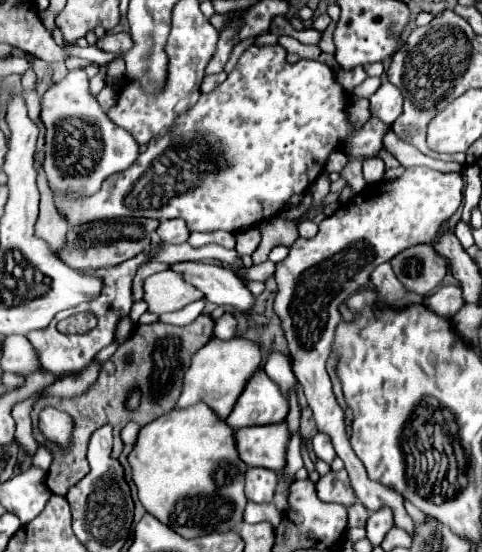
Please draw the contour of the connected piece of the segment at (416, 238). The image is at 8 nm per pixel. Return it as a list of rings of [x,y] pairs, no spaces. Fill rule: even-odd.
[[[423,166],[405,168],[405,172],[395,180],[379,182],[377,186],[369,184],[327,216],[319,224],[315,238],[299,238],[289,248],[289,256],[277,264],[275,272],[279,286],[275,312],[279,314],[285,330],[293,372],[297,382],[303,386],[319,432],[331,436],[337,456],[345,462],[345,470],[359,502],[369,510],[389,506],[395,514],[395,526],[407,530],[409,534],[413,534],[413,520],[403,508],[403,496],[381,482],[371,480],[363,462],[359,462],[349,446],[345,414],[331,390],[331,378],[325,370],[325,362],[331,354],[335,328],[341,322],[339,306],[353,292],[359,292],[369,284],[369,276],[379,264],[389,262],[405,248],[433,242],[443,222],[447,222],[461,206],[463,186],[465,182],[459,172],[443,174]]]

